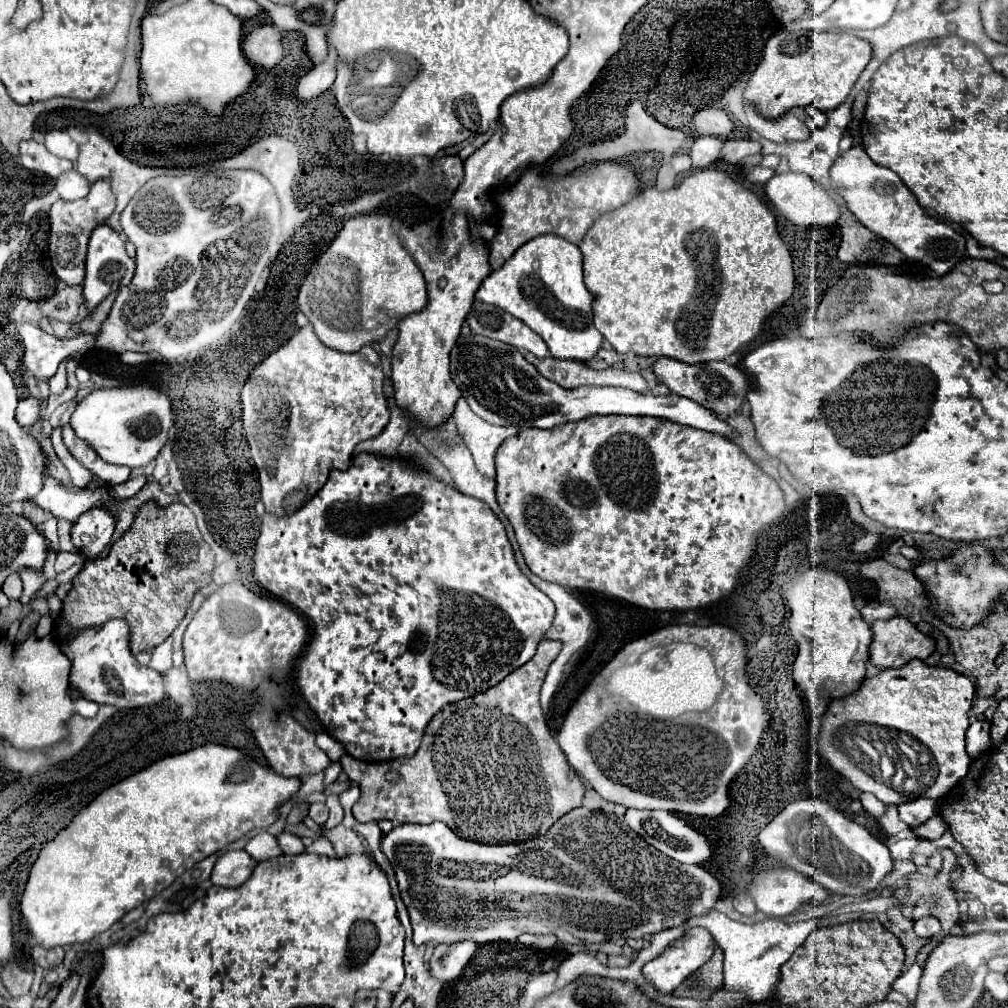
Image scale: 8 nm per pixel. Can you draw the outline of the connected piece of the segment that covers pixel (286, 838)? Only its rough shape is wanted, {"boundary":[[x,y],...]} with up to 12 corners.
{"boundary":[[287,831],[277,835],[283,853],[297,855],[305,851],[301,839]]}

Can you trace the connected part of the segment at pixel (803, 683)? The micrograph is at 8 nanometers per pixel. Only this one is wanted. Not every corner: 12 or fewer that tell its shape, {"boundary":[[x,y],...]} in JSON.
{"boundary":[[809,569],[785,593],[809,703],[855,693],[873,631],[847,579]]}

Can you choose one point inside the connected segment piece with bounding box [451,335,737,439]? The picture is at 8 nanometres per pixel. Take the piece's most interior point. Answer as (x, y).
(500, 385)

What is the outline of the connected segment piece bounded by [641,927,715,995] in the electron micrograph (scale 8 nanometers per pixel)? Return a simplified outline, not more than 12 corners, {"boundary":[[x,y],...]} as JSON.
{"boundary":[[703,927],[673,941],[641,973],[669,995],[711,959]]}

